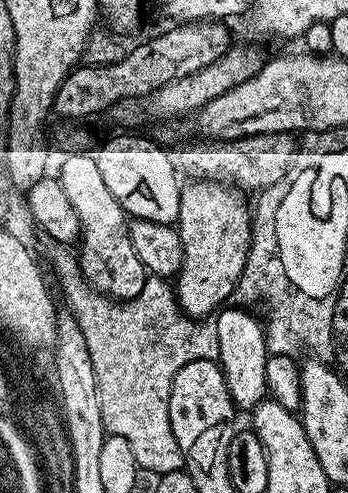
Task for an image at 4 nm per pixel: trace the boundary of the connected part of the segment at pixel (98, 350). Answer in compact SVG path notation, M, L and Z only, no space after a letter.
M75 254L60 255L56 259L56 279L60 282L60 291L68 298L66 311L81 326L86 339L86 349L93 362L94 377L97 379L98 400L102 411L104 430L108 435L126 437L130 449L134 449L137 468L153 471L159 477L174 473L184 467L182 449L170 429L170 389L174 377L190 361L216 359L218 349L218 329L215 322L193 319L185 313L176 299L173 284L167 278L145 278L142 293L133 299L117 301L97 291L88 284L79 258Z

